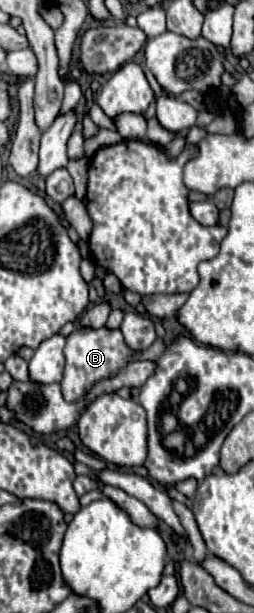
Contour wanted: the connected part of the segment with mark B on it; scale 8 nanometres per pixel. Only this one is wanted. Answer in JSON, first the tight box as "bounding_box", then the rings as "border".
{"bounding_box":[61,327,135,403],"border":[[[77,327],[67,337],[65,357],[67,357],[67,365],[63,371],[61,393],[63,393],[65,401],[75,403],[77,399],[85,397],[85,391],[89,391],[89,387],[93,387],[93,383],[99,383],[101,379],[109,379],[109,375],[117,375],[117,371],[121,367],[127,367],[127,363],[133,361],[135,351],[125,345],[121,329]]]}

